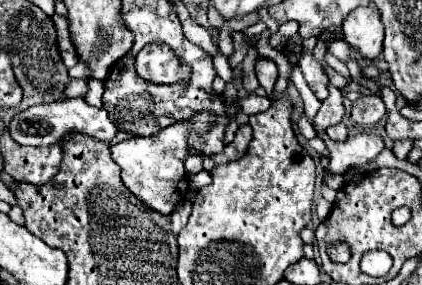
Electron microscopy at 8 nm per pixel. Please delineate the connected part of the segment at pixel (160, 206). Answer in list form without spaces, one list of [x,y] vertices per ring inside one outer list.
[[[198,112],[190,120],[180,120],[178,124],[172,124],[162,128],[162,132],[148,136],[148,138],[126,138],[118,144],[110,146],[112,160],[122,170],[122,182],[124,186],[138,196],[146,206],[150,206],[156,212],[162,212],[162,216],[170,216],[176,204],[180,204],[188,192],[188,176],[184,170],[184,160],[190,156],[190,134],[206,134],[215,125],[218,116],[214,112]]]

